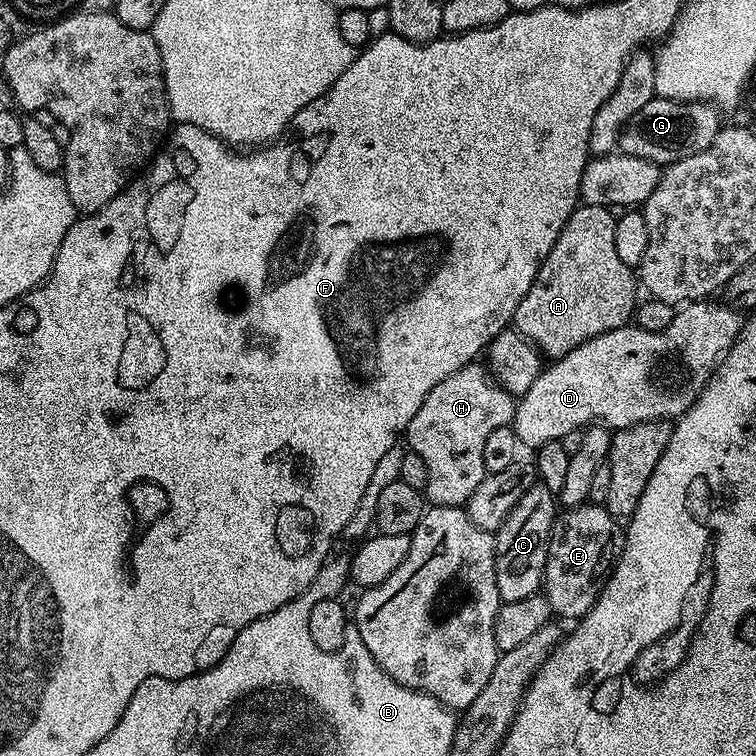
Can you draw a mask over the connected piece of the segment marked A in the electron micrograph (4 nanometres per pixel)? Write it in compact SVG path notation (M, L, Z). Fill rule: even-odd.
M581 203L577 206L566 226L562 226L562 234L558 234L558 242L546 254L541 262L536 280L530 286L526 298L518 302L518 310L514 327L522 333L525 340L548 358L559 358L570 354L570 350L578 350L582 342L590 342L590 338L598 338L598 334L606 334L610 330L625 327L633 319L638 303L638 280L633 269L618 258L618 250L614 250L614 226L616 216L602 206Z

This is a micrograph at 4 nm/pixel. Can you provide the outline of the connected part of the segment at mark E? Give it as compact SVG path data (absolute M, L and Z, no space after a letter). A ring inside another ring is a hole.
M591 502L579 504L577 508L561 511L557 515L548 534L542 595L549 609L561 616L561 621L576 622L589 612L600 596L604 583L612 575L612 567L624 549L625 529L616 528L616 524L607 508Z

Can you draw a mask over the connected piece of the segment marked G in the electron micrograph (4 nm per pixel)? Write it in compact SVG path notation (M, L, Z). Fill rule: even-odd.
M652 99L642 110L627 120L621 130L619 151L634 158L646 158L650 162L667 166L698 150L706 150L722 127L721 109L711 102L702 100L661 100Z

